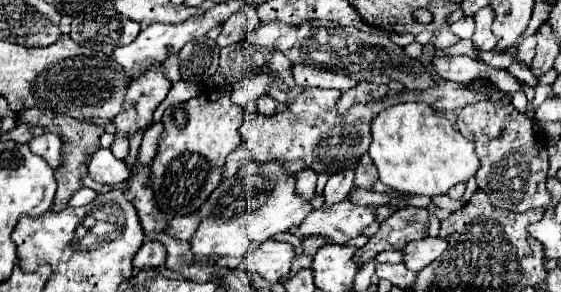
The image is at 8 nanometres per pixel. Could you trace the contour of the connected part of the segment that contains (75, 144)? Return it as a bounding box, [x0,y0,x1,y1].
[17,107,105,211]

